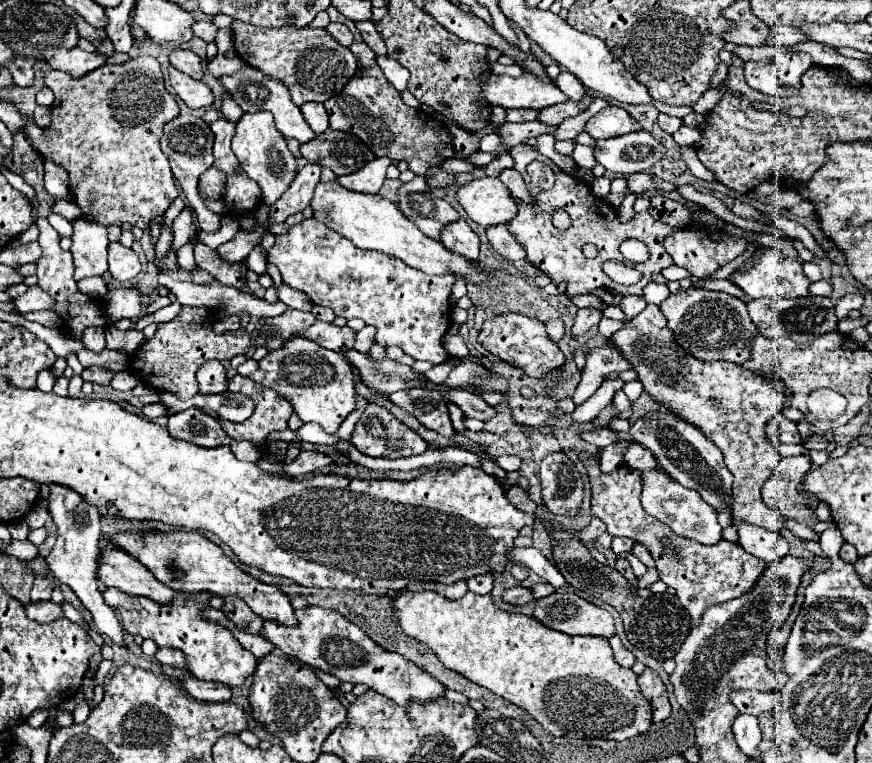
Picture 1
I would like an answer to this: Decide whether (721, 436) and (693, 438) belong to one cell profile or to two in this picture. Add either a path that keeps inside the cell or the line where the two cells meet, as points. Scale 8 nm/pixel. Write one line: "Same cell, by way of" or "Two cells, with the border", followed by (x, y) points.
Two cells, with the border (663, 409), (670, 410), (676, 416), (680, 416), (680, 418), (688, 421), (691, 425), (698, 427), (723, 452), (725, 465), (734, 477), (733, 490)

